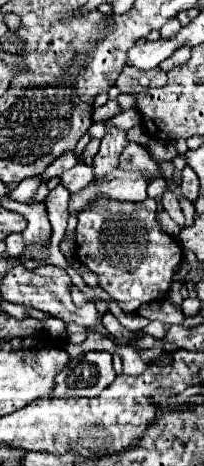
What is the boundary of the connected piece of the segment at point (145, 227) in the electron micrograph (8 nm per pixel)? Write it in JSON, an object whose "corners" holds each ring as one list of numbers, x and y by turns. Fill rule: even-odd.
{"corners":[[102,197,78,213,76,231,76,257,98,275,100,287,108,291,124,313,132,313,144,303,166,299,183,252,178,241,160,229,154,199,146,199,142,203,124,203],[122,265,136,267,128,271]]}

